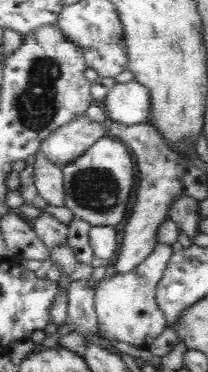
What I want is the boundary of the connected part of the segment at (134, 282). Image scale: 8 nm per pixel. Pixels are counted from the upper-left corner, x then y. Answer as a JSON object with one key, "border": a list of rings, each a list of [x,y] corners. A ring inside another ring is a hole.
{"border":[[[160,243],[153,255],[133,273],[116,274],[96,283],[96,310],[100,319],[100,334],[110,340],[133,346],[154,348],[161,334],[170,326],[165,312],[158,304],[158,289],[173,259],[173,246]]]}

